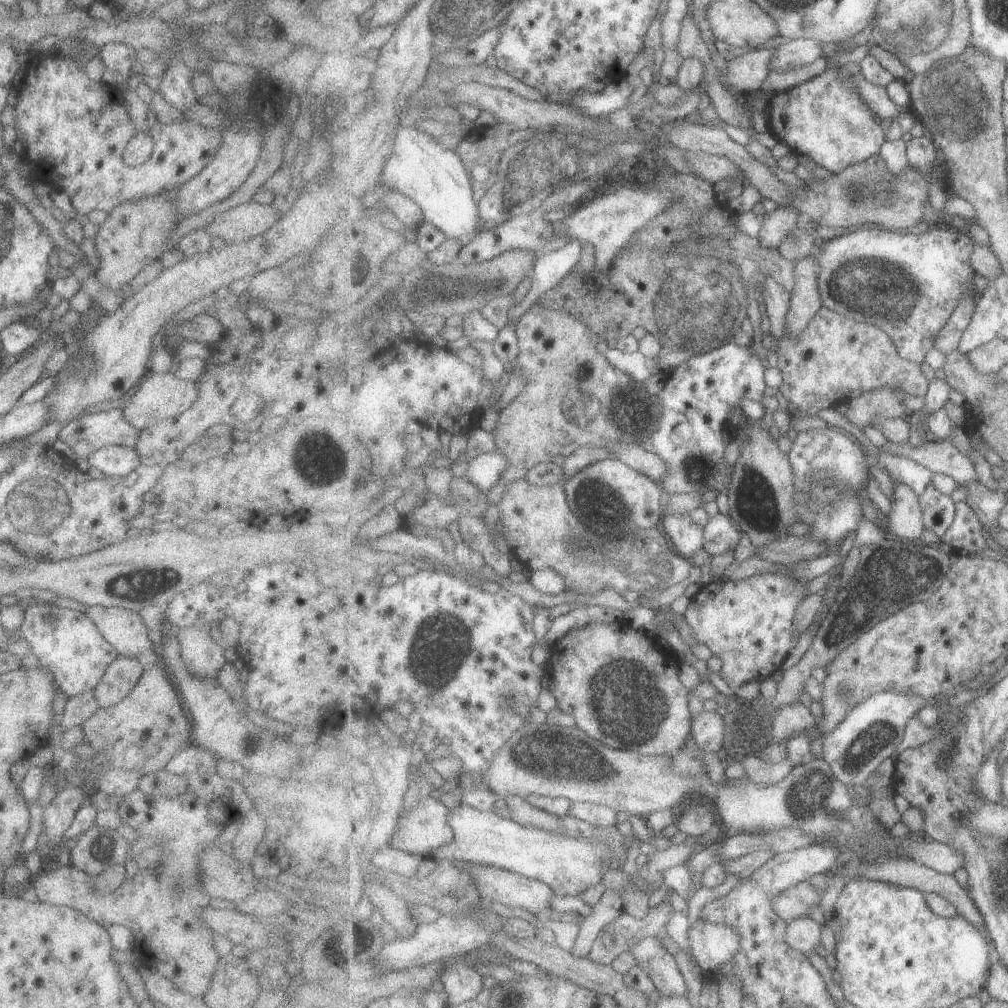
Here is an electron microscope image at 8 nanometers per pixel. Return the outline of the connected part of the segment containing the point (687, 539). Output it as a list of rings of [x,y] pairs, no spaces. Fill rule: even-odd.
[[[690,512],[682,515],[668,514],[662,529],[676,552],[686,559],[693,559],[705,548],[707,528],[694,524]]]

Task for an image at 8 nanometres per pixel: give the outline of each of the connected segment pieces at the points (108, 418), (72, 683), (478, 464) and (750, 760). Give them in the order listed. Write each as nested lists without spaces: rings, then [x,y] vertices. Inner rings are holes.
[[[122,407],[110,412],[98,409],[86,412],[65,424],[60,432],[60,440],[68,442],[70,446],[86,440],[88,444],[94,444],[91,446],[93,450],[106,444],[136,448],[140,436],[141,431],[124,419]]]
[[[36,602],[25,610],[24,619],[19,629],[21,643],[28,647],[30,661],[35,661],[41,666],[54,672],[58,686],[68,696],[78,696],[88,690],[94,690],[106,672],[110,663],[118,656],[114,646],[111,646],[98,628],[78,610],[55,610],[56,620],[48,620],[51,608]]]
[[[498,447],[493,450],[472,459],[464,471],[466,478],[470,478],[478,486],[479,492],[491,492],[497,483],[502,481],[507,468],[511,466],[510,458],[505,453],[499,451]]]
[[[723,752],[720,754],[720,757],[726,767],[736,762],[742,763],[745,768],[746,778],[768,786],[781,782],[782,779],[787,777],[797,767],[796,764],[792,764],[790,756],[778,764],[772,764],[759,755],[742,756],[736,759],[735,757],[730,757],[729,754],[725,755],[725,752]]]

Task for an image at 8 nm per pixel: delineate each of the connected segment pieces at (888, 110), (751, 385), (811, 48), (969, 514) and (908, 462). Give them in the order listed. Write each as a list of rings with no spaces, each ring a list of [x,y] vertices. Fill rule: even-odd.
[[[861,73],[855,77],[859,82],[864,99],[873,107],[873,110],[882,120],[894,121],[905,111],[892,99],[888,88],[869,82]]]
[[[728,346],[724,349],[696,352],[695,356],[687,359],[680,364],[672,373],[669,374],[669,380],[666,382],[664,390],[660,390],[661,397],[661,414],[657,416],[655,425],[652,429],[651,436],[643,441],[643,448],[654,455],[660,456],[670,470],[656,480],[659,488],[666,494],[685,494],[701,490],[702,498],[708,499],[713,491],[717,498],[719,494],[724,494],[731,490],[733,479],[735,478],[736,464],[732,466],[726,460],[728,452],[728,438],[726,430],[734,427],[730,422],[730,416],[736,408],[741,408],[744,402],[761,401],[766,396],[766,372],[768,366],[765,363],[767,353],[760,346],[748,346],[737,348]]]
[[[815,39],[786,40],[777,53],[773,64],[769,68],[776,68],[779,72],[788,71],[790,68],[801,68],[812,65],[824,56],[824,43]]]
[[[970,502],[957,504],[957,518],[948,533],[940,538],[938,548],[954,559],[988,549],[988,538],[982,534],[984,524]]]
[[[879,450],[881,467],[891,477],[893,484],[910,486],[919,496],[924,494],[936,474],[909,457]]]

